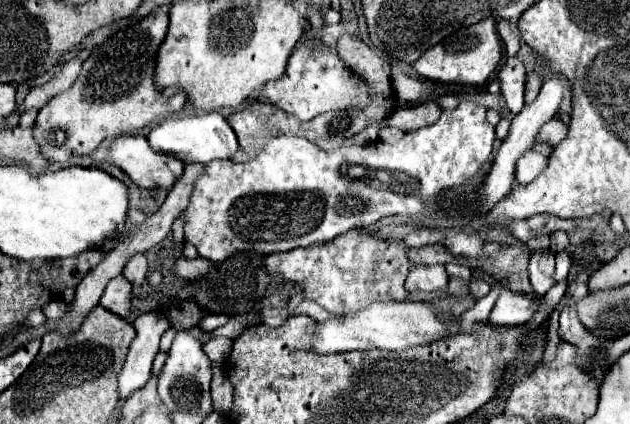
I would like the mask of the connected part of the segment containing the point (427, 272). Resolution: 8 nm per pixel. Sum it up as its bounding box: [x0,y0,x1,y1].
[409,264,447,300]

